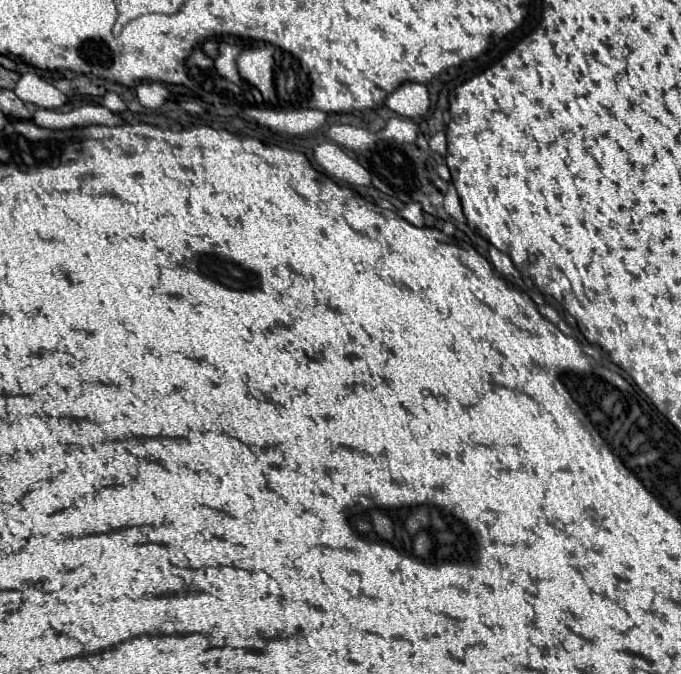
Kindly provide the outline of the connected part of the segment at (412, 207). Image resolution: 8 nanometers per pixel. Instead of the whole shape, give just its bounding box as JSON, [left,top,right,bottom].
[400,201,424,227]

